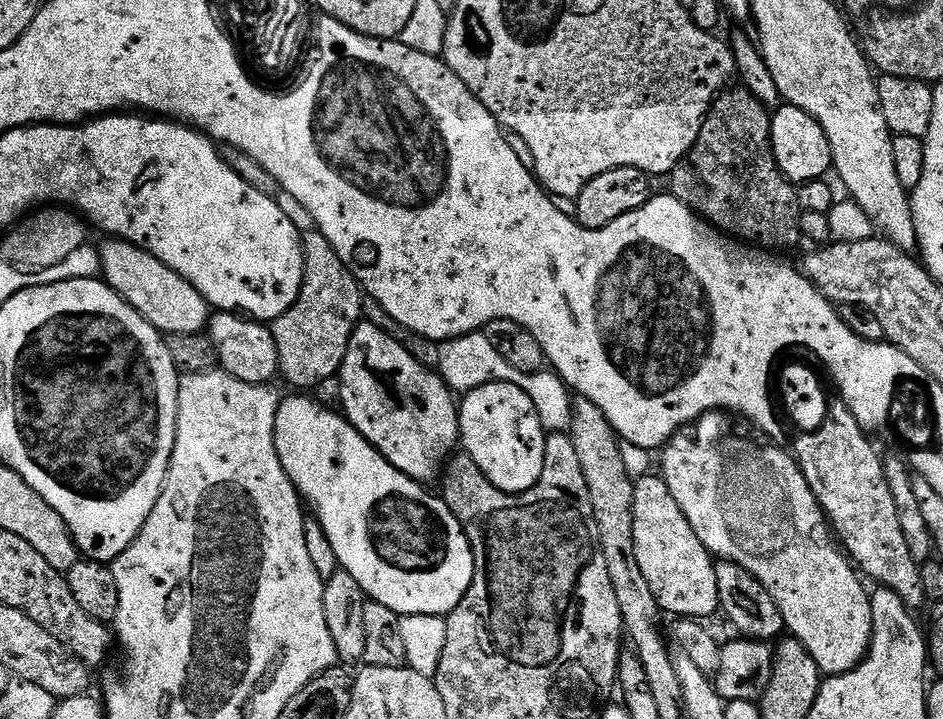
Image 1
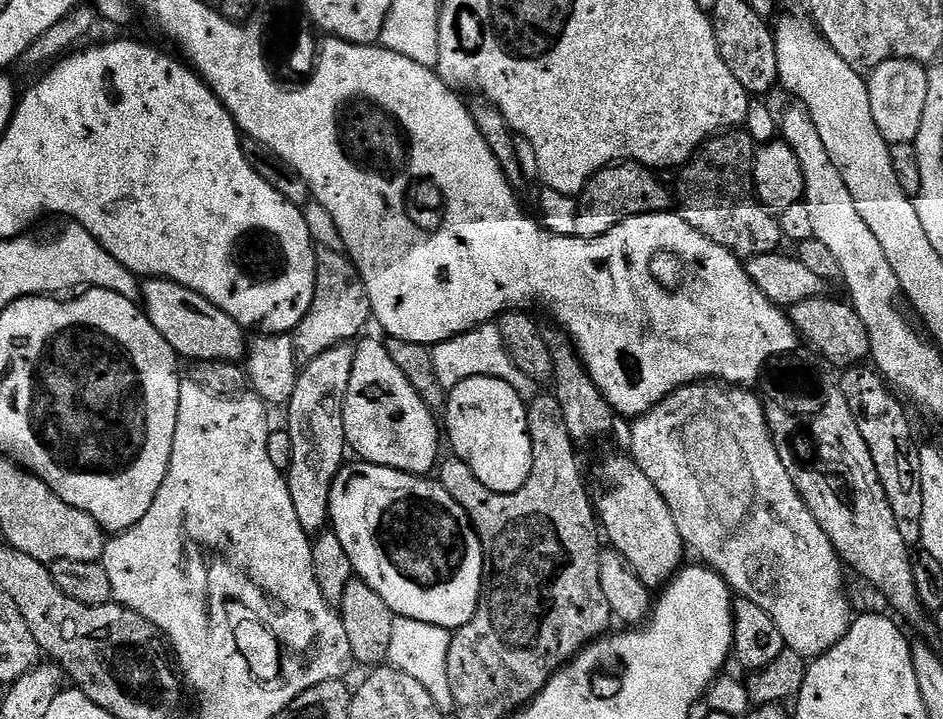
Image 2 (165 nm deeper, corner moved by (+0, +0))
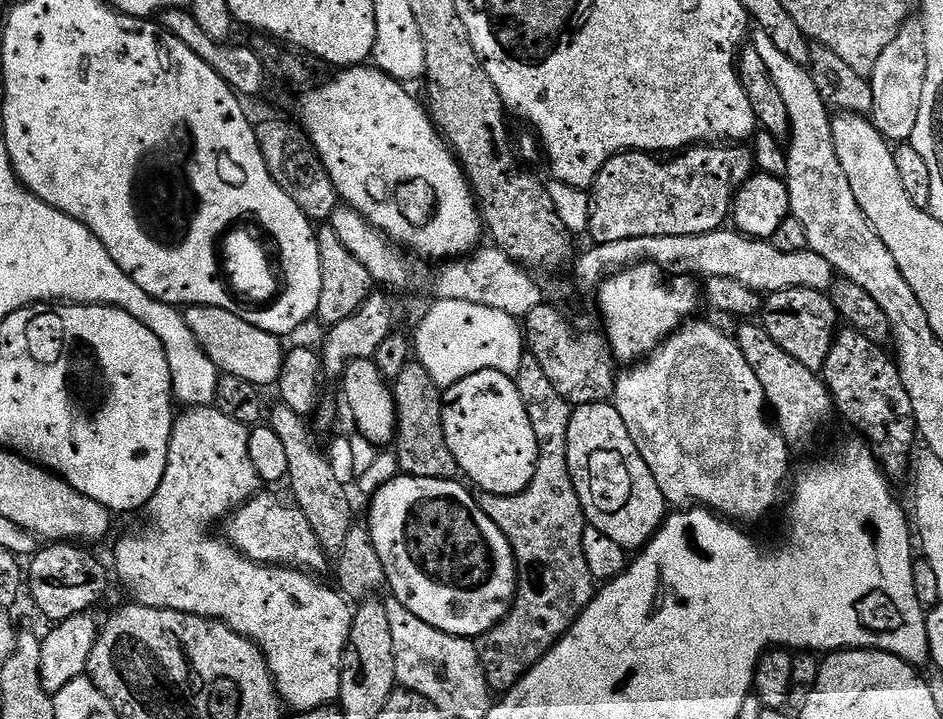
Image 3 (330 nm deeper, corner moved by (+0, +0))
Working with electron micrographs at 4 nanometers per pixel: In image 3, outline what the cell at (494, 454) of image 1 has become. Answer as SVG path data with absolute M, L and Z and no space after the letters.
M478 370L478 374L470 374L462 382L443 389L442 399L446 442L461 473L468 475L482 492L513 496L526 490L534 478L538 442L515 379L498 370Z

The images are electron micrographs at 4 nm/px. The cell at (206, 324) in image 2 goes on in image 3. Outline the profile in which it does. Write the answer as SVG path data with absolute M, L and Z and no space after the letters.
M210 302L191 305L184 312L184 321L190 326L190 334L198 338L198 346L206 350L210 362L214 362L221 374L245 379L255 386L275 385L279 381L286 355L286 348L280 345L283 344L281 337L258 330L250 326L250 322L242 322L238 314L230 314L230 310L222 310Z

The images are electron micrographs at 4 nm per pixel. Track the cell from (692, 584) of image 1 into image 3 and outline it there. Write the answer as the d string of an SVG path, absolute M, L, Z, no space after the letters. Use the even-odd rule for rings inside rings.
M615 403L577 404L572 409L568 431L568 465L574 490L582 502L584 519L606 538L625 550L639 550L649 544L666 519L670 505L664 499L650 466L638 454L622 414ZM665 511L665 512L664 512ZM633 548L633 549L632 549Z

